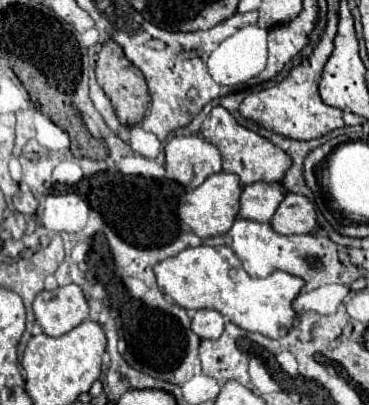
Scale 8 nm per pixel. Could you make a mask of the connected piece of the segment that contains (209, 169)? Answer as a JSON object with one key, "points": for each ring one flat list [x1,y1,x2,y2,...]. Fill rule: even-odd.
{"points":[[189,134,189,136,173,136,167,146,165,146,165,170,167,170,167,178,179,182,185,190,197,188,199,184,203,184,203,180,215,172,221,170,221,154,219,150,209,144,205,138,201,138,199,134]]}

